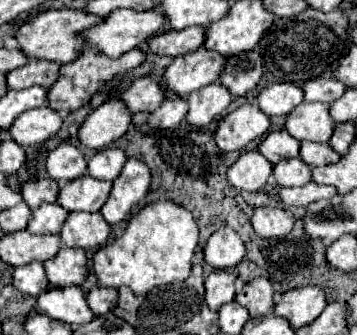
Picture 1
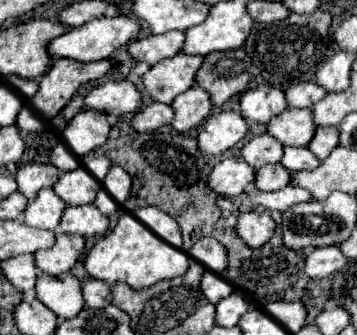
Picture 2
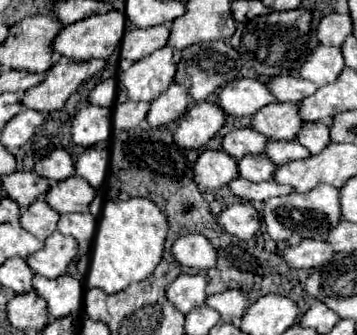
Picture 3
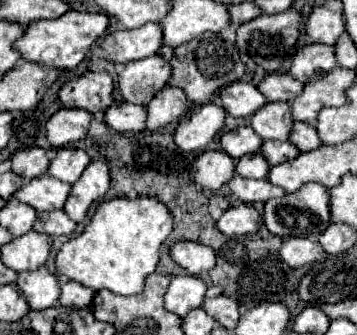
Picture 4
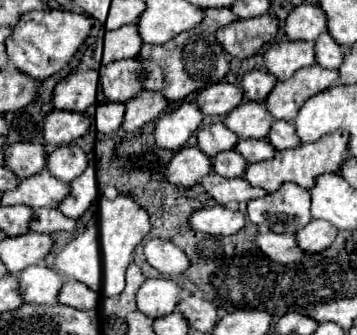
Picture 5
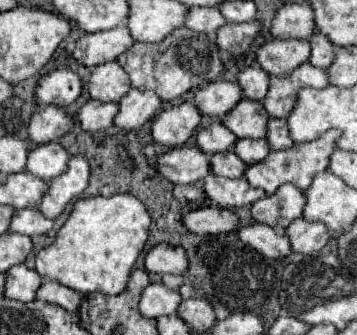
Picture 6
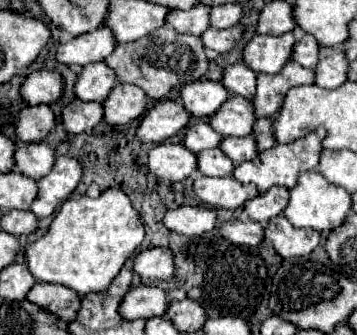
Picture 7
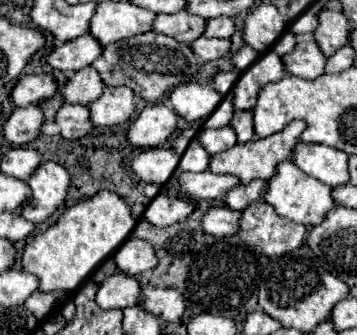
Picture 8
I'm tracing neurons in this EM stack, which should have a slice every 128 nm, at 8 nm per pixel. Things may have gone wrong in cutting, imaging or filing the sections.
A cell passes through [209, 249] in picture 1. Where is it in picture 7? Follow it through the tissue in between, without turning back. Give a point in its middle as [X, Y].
[154, 264]

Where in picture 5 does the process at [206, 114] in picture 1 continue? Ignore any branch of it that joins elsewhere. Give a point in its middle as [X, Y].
[147, 107]

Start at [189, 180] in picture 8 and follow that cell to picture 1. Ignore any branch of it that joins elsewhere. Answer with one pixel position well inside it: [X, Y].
[311, 193]

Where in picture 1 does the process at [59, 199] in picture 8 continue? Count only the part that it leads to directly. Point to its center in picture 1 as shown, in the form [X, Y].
[128, 190]

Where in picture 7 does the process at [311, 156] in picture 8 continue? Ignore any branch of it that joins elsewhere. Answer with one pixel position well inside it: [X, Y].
[347, 169]

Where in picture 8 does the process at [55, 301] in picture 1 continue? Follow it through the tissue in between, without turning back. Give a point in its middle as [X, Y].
[11, 289]

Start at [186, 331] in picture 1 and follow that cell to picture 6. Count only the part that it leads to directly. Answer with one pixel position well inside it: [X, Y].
[117, 327]

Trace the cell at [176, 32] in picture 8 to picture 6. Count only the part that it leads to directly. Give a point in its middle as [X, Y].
[200, 20]

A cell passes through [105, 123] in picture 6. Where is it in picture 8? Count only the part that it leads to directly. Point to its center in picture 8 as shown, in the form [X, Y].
[75, 119]

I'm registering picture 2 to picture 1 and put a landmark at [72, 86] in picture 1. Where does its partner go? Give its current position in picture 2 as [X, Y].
[62, 96]

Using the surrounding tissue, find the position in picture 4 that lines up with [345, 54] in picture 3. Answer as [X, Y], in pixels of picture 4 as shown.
[351, 54]

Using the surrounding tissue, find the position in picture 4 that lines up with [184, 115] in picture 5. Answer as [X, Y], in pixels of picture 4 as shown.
[195, 115]

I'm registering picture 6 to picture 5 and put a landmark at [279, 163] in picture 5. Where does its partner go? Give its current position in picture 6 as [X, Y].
[289, 163]

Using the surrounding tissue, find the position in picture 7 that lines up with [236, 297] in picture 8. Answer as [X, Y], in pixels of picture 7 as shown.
[241, 302]

